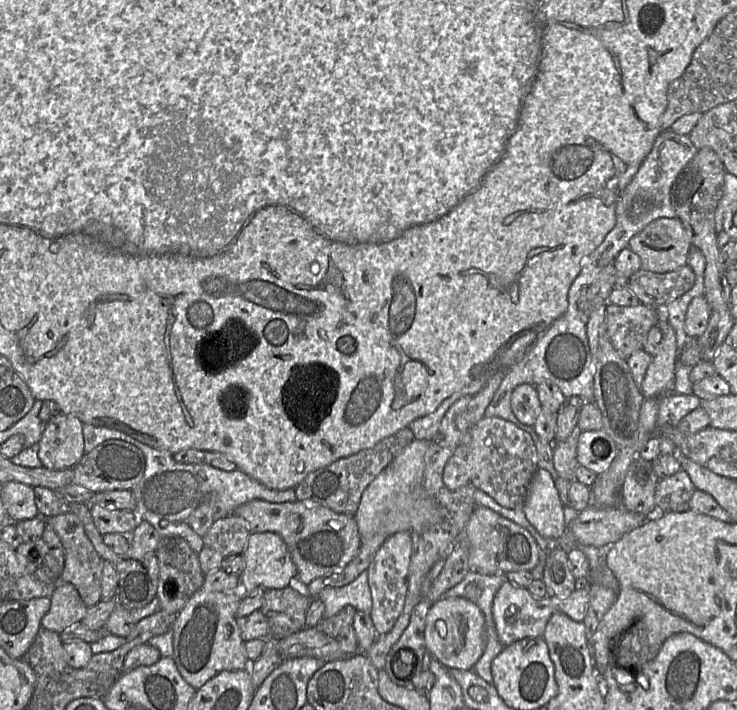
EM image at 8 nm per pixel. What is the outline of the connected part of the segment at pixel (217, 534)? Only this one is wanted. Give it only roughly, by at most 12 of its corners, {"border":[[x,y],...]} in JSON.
{"border":[[230,514],[203,536],[224,558],[243,554],[251,534],[245,519]]}

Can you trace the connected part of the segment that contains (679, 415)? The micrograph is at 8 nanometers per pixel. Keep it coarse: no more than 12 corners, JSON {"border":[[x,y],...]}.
{"border":[[697,396],[659,399],[656,424],[677,426],[701,406]]}

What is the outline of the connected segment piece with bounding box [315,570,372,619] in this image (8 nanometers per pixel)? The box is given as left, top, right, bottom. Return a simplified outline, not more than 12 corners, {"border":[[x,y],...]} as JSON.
{"border":[[368,572],[345,586],[324,588],[315,597],[325,619],[346,606],[369,614]]}

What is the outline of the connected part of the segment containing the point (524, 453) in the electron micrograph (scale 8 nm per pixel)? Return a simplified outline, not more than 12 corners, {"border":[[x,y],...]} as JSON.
{"border":[[484,416],[448,460],[451,490],[472,484],[524,504],[537,470],[530,435]]}

